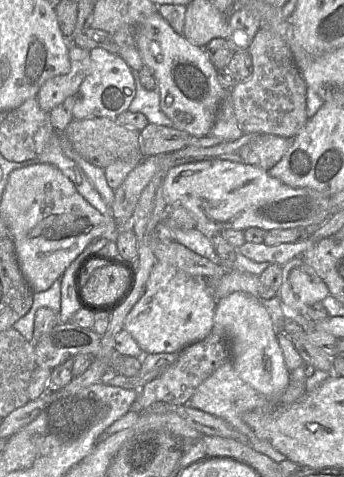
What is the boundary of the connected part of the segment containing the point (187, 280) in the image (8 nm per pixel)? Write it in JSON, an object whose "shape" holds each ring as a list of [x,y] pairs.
{"shape":[[[157,261],[144,294],[125,318],[124,329],[136,340],[143,353],[179,353],[185,347],[203,340],[212,331],[216,302],[203,276],[191,276],[169,263]]]}

